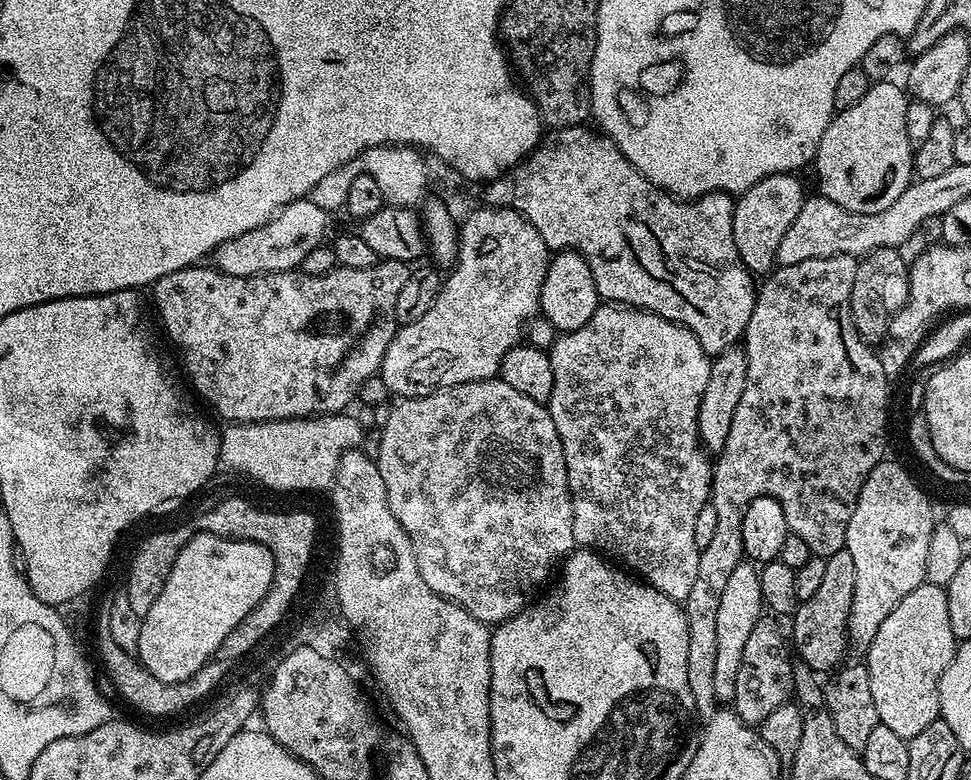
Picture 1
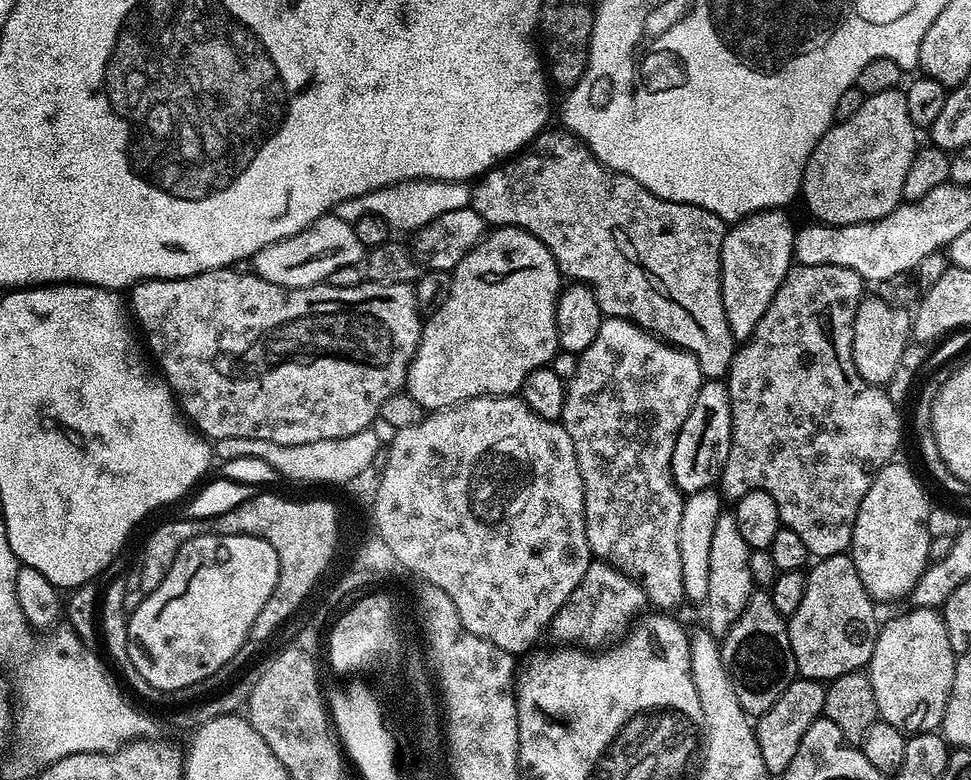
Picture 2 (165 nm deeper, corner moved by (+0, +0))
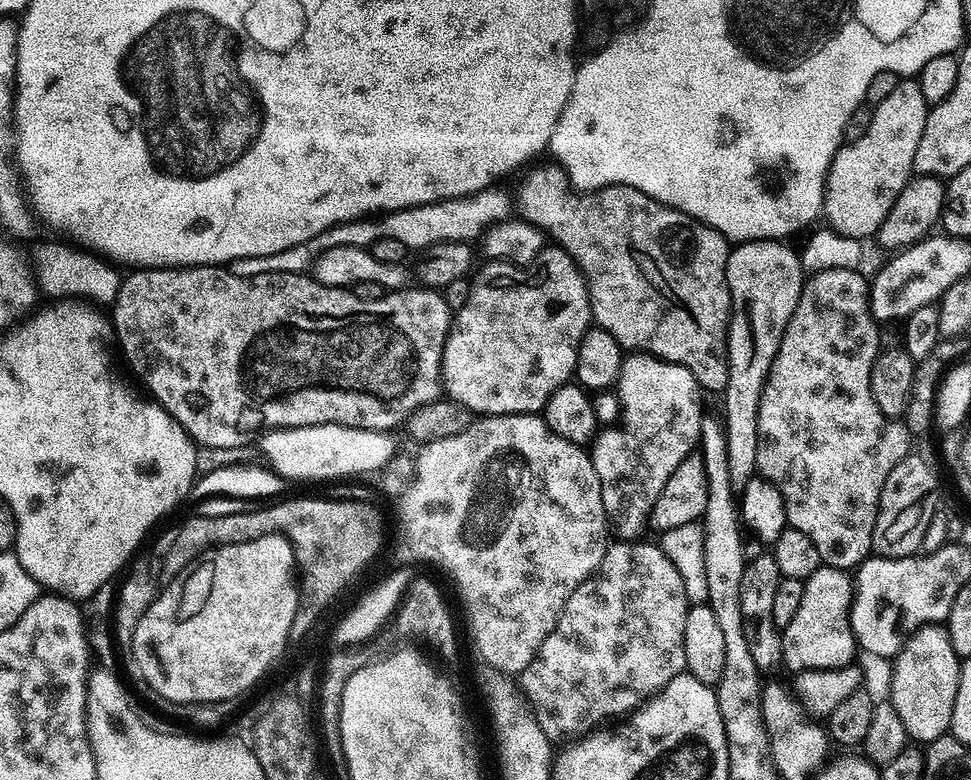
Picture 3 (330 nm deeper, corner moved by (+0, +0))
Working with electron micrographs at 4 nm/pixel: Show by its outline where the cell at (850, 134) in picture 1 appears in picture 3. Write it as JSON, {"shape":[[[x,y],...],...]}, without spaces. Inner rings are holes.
{"shape":[[[912,78],[901,79],[896,89],[872,108],[872,121],[866,132],[841,144],[824,176],[822,216],[828,219],[829,229],[861,242],[879,233],[898,194],[914,175],[914,153],[918,142],[922,142],[929,107],[919,83]]]}

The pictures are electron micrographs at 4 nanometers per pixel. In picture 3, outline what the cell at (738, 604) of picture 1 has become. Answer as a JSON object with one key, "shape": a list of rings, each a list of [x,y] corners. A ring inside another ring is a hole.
{"shape":[[[745,240],[737,243],[735,247],[728,253],[728,261],[726,262],[726,282],[728,283],[728,293],[732,299],[732,318],[728,322],[728,381],[722,393],[724,399],[724,416],[722,415],[722,423],[724,425],[724,437],[726,438],[726,466],[730,470],[730,486],[733,493],[739,494],[746,486],[746,482],[750,482],[757,475],[756,459],[758,458],[758,402],[762,398],[762,386],[766,374],[770,370],[770,366],[774,362],[774,354],[778,354],[778,346],[782,342],[782,334],[786,330],[786,326],[790,322],[790,314],[794,314],[794,306],[798,306],[798,298],[804,289],[806,279],[806,271],[801,264],[801,253],[795,248],[792,249],[791,243],[784,240]]]}

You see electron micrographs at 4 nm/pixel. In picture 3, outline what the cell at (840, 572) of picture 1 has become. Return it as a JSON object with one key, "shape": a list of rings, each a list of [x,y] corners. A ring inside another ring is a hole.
{"shape":[[[822,566],[818,570],[814,570],[814,574],[810,574],[810,578],[804,581],[804,589],[802,590],[802,602],[798,605],[798,610],[794,613],[794,619],[790,621],[790,626],[786,626],[780,633],[782,638],[782,654],[784,655],[784,668],[789,673],[795,674],[805,672],[806,670],[830,670],[831,668],[845,668],[846,665],[853,663],[852,655],[858,652],[856,643],[856,635],[852,632],[852,597],[854,595],[854,580],[851,575],[843,568],[830,568]]]}

